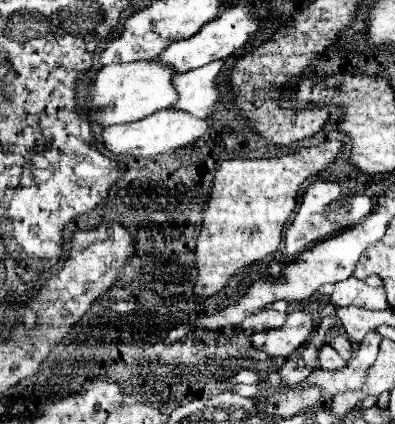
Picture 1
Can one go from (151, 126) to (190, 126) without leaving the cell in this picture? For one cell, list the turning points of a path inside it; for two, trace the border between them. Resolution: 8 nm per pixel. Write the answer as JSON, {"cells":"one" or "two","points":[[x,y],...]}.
{"cells":"one","points":[[170,132]]}

